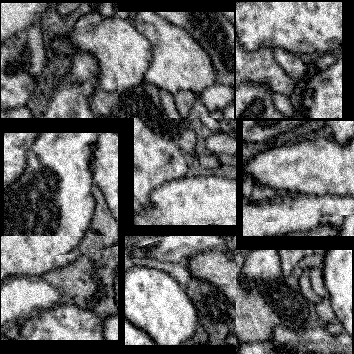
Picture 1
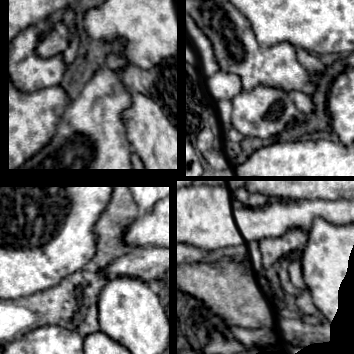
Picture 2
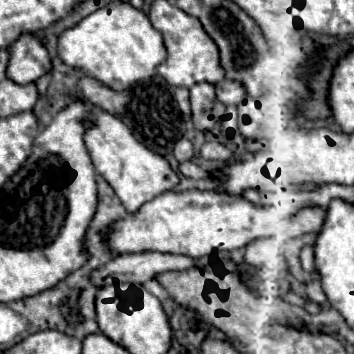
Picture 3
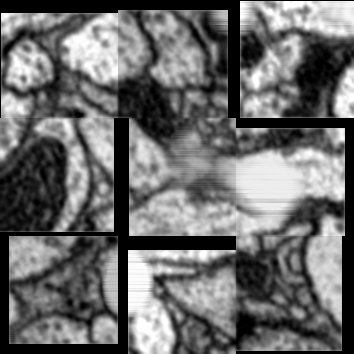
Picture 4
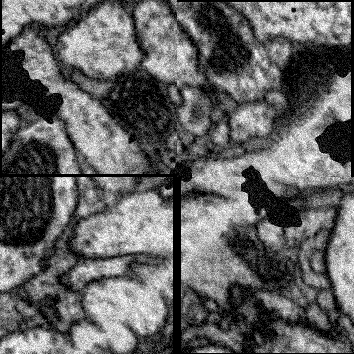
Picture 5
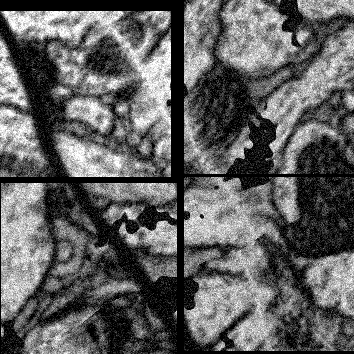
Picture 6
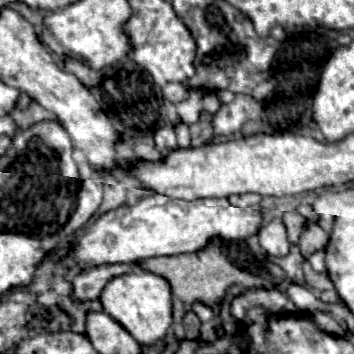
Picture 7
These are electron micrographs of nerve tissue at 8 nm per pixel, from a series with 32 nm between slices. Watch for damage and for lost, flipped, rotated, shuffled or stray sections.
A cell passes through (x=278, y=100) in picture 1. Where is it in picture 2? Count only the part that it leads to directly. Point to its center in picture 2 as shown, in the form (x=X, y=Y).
(x=303, y=102)

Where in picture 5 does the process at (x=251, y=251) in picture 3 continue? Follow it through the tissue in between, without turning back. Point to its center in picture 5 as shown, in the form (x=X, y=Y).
(x=269, y=232)

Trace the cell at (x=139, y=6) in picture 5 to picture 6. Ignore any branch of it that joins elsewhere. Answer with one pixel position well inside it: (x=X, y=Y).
(x=188, y=49)

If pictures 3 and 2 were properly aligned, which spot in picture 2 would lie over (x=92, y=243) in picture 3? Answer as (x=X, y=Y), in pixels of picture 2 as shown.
(x=95, y=240)

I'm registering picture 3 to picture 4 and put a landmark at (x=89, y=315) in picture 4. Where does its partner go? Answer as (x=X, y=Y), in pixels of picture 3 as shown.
(x=80, y=332)

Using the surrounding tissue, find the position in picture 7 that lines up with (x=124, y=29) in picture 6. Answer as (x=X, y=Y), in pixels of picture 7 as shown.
(x=218, y=6)

